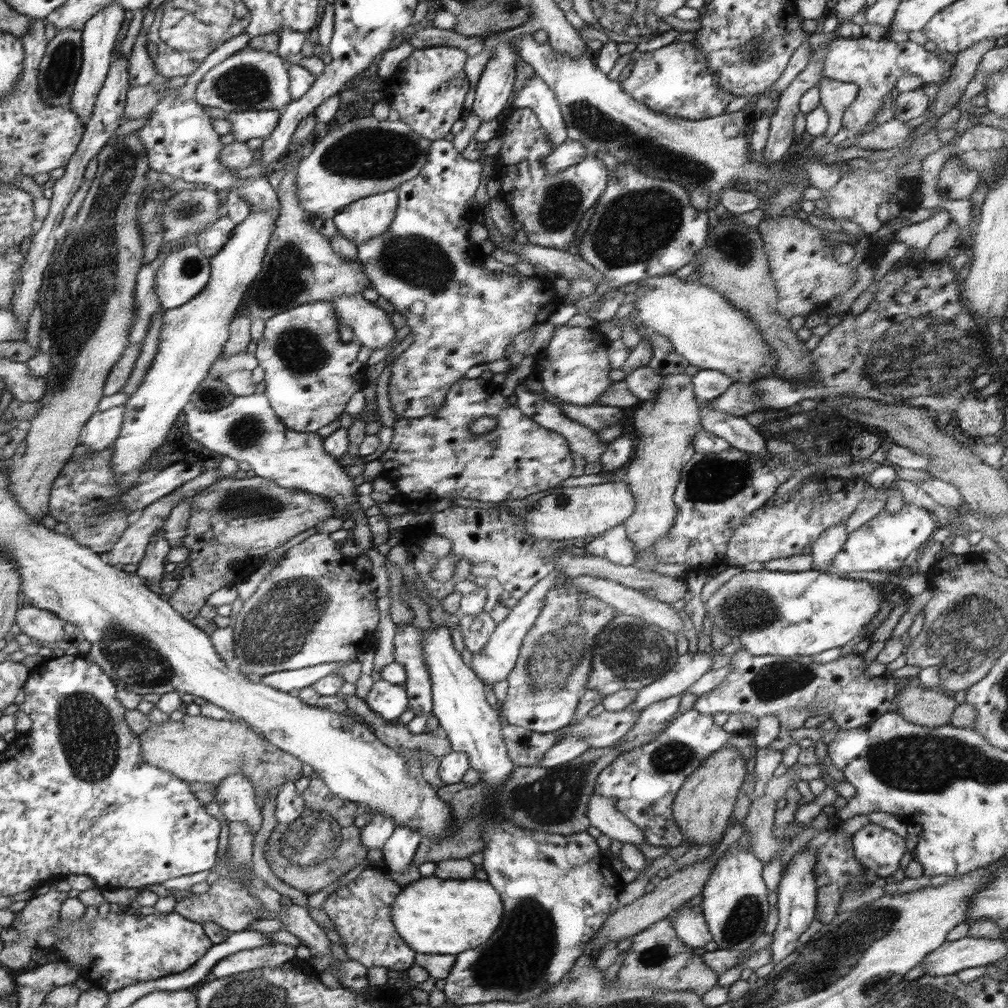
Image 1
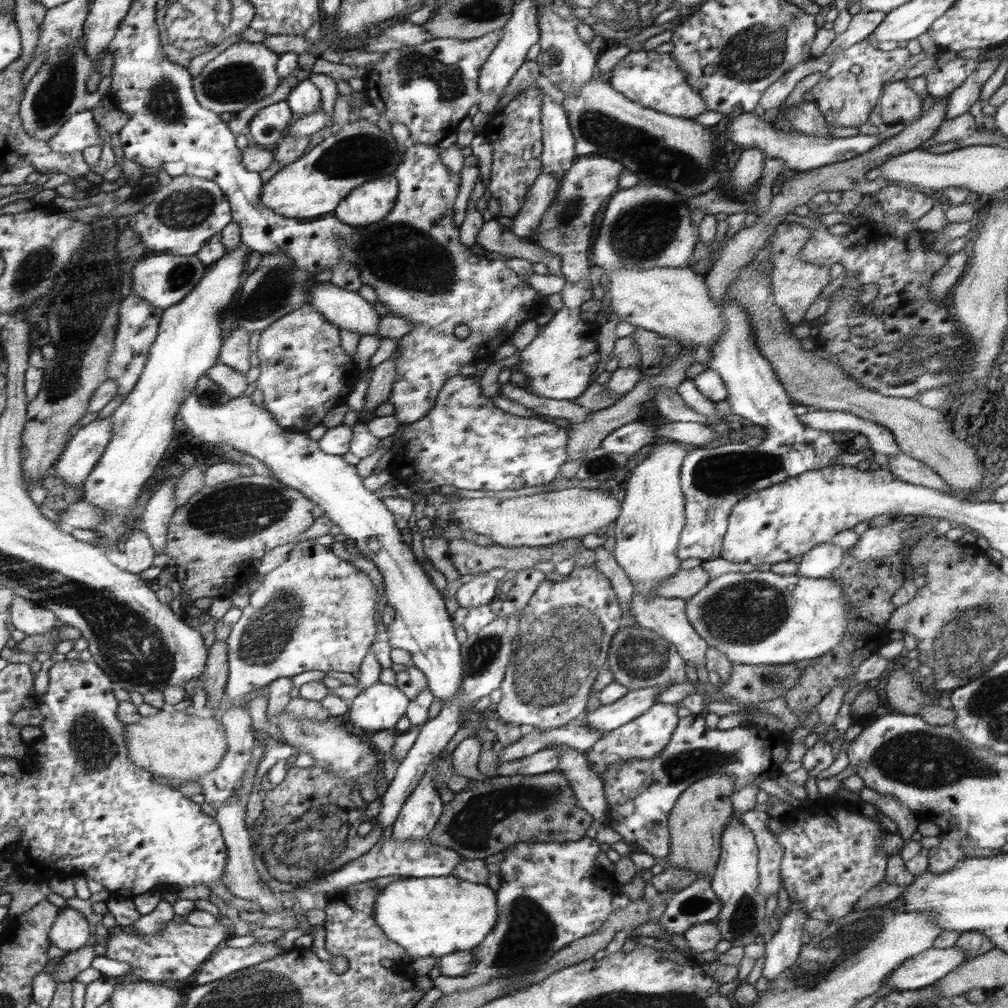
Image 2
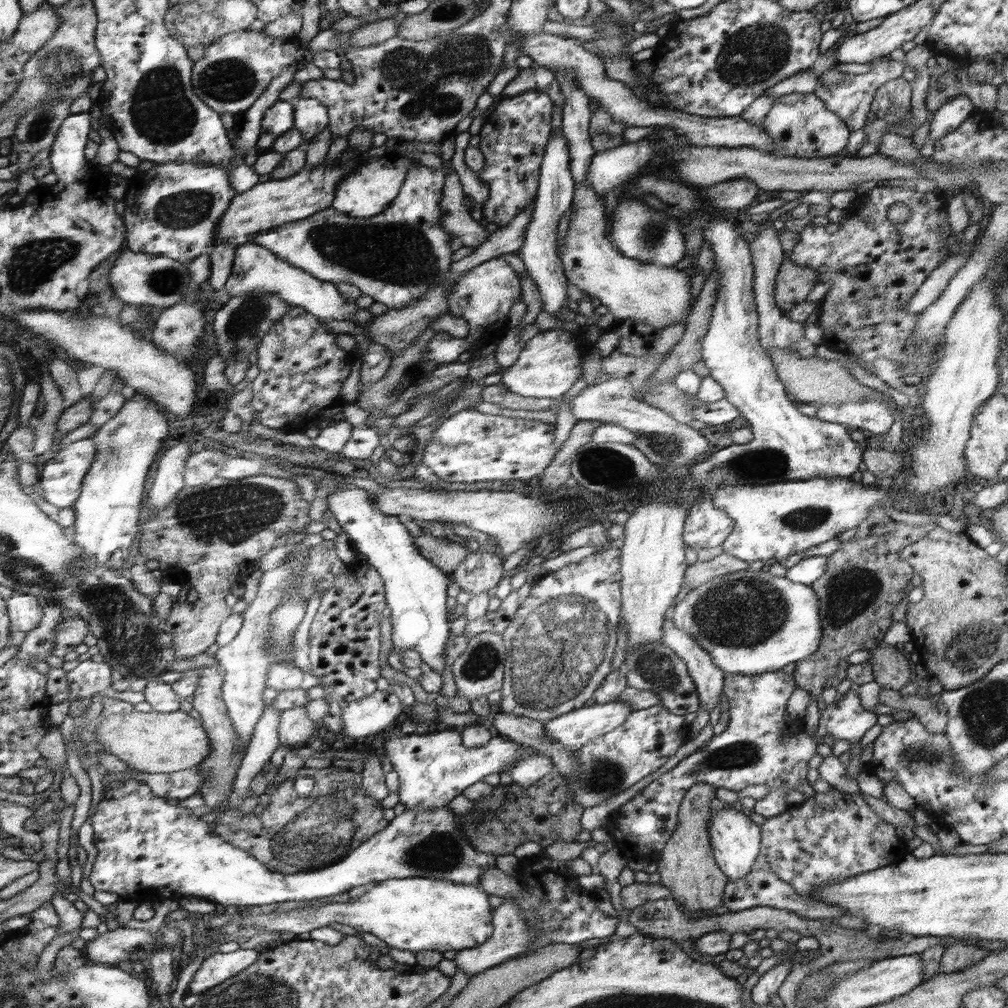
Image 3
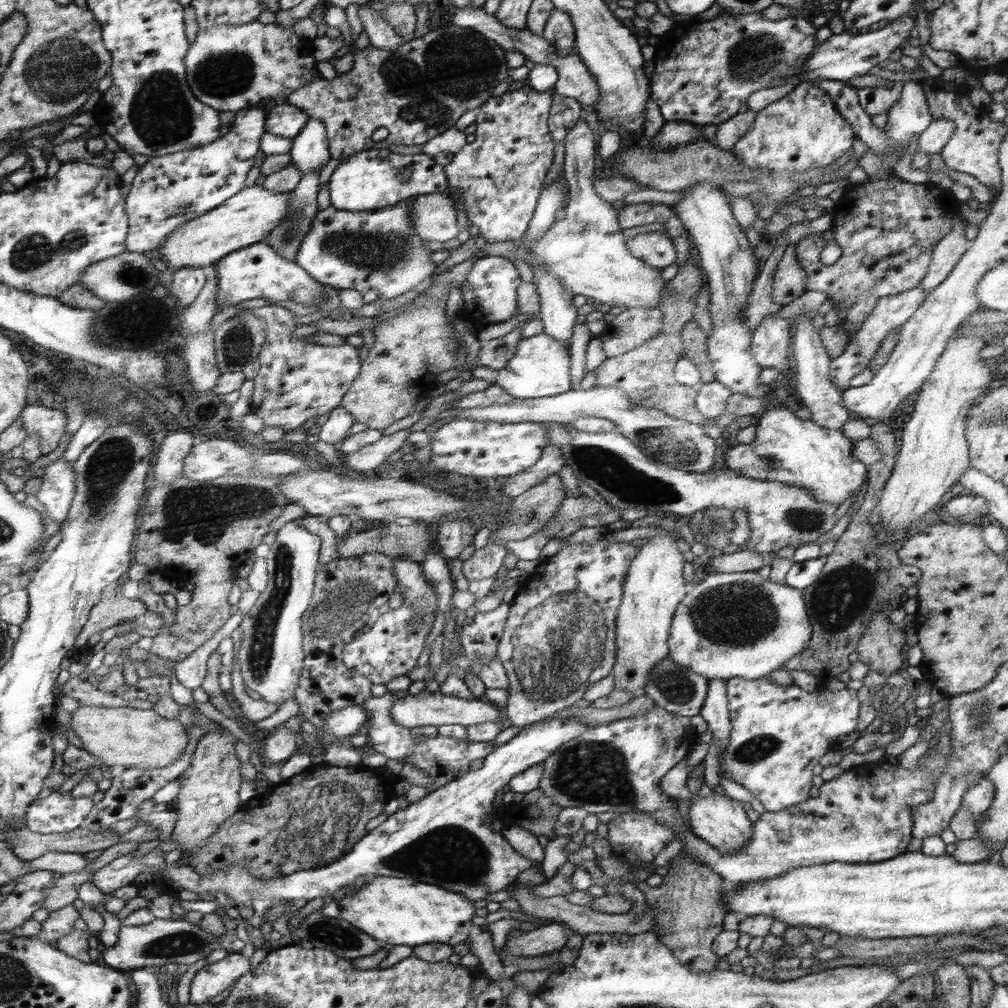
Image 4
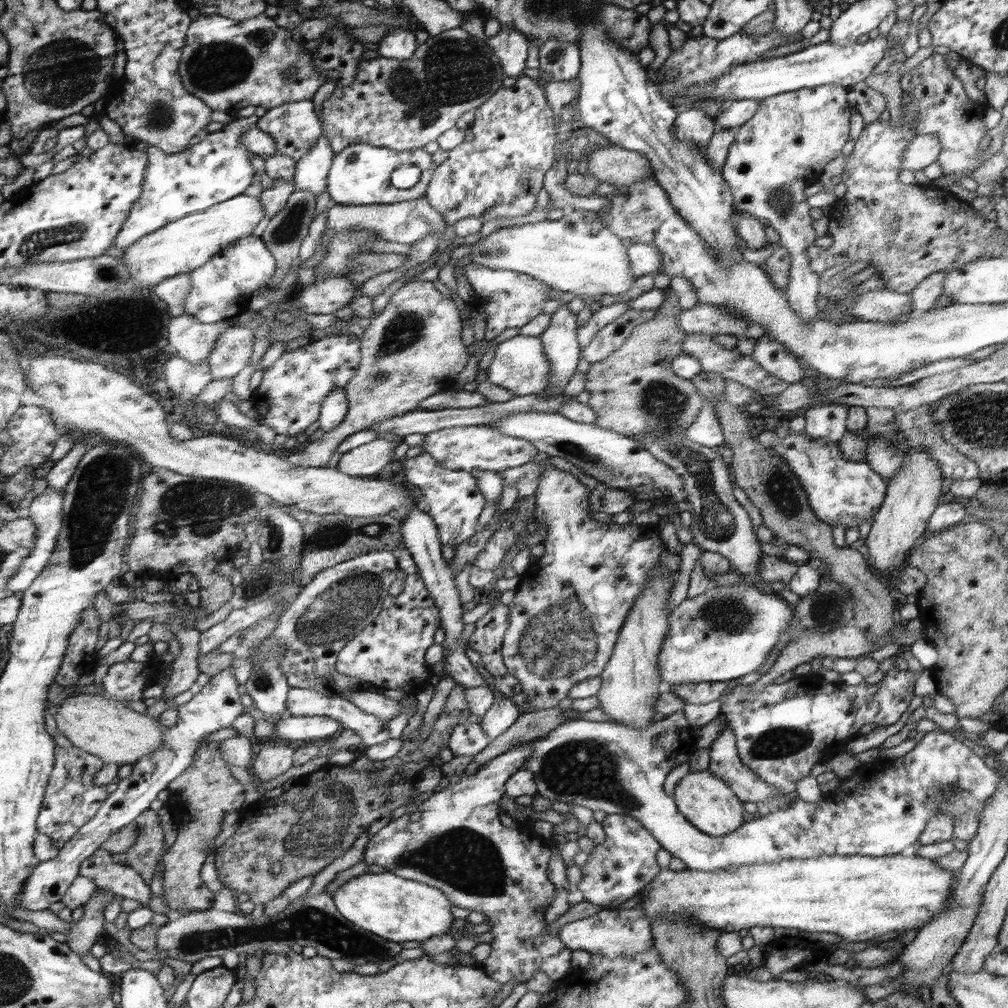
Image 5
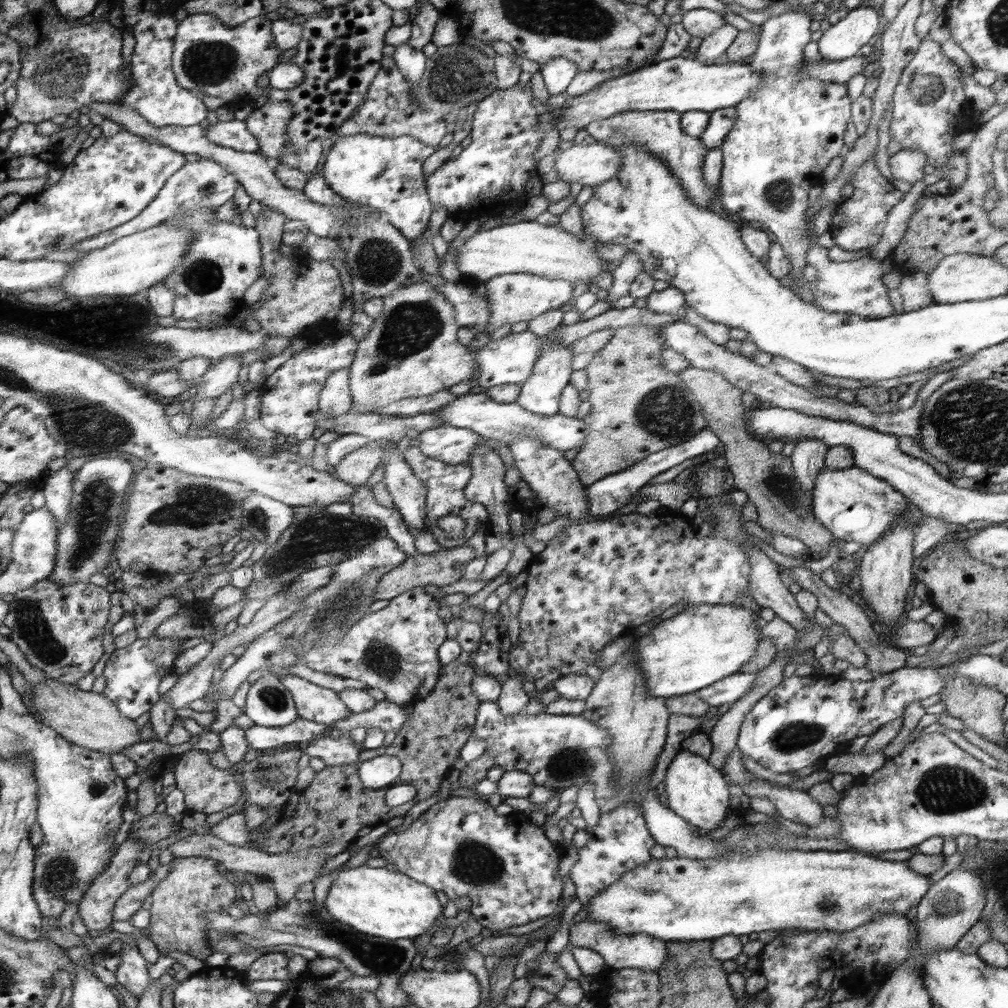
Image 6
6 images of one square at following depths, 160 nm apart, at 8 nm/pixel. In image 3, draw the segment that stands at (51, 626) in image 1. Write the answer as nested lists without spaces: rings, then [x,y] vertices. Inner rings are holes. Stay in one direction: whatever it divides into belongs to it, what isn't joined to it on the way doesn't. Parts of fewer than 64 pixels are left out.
[[[13,591],[7,606],[14,631],[20,630],[27,633],[39,626],[43,617],[43,604],[37,597]]]

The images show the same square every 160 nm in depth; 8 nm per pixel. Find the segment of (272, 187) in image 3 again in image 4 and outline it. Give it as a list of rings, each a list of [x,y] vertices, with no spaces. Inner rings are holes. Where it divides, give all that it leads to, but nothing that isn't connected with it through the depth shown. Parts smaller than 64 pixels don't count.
[[[254,185],[246,187],[214,210],[194,218],[180,229],[170,232],[170,237],[158,247],[159,259],[168,263],[168,268],[211,269],[228,254],[266,242],[270,231],[274,231],[288,213],[290,194],[270,192],[266,187]]]

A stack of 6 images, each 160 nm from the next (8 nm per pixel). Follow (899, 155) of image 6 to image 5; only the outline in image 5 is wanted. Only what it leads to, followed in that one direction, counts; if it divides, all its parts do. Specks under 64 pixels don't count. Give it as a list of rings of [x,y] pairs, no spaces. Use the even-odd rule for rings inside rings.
[[[934,133],[916,135],[907,146],[901,164],[902,169],[915,172],[936,162],[942,150],[940,137]]]

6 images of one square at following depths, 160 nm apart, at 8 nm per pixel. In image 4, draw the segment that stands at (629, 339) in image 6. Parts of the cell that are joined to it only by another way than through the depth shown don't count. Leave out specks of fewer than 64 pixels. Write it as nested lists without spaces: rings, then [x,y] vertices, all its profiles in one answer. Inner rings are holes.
[[[692,250],[688,260],[680,266],[678,278],[667,282],[665,293],[658,306],[663,312],[660,334],[654,335],[654,339],[646,341],[636,350],[614,358],[607,358],[595,370],[595,373],[597,376],[596,386],[621,388],[635,405],[657,408],[663,410],[668,416],[682,418],[690,424],[704,425],[709,420],[695,405],[698,386],[688,386],[675,379],[675,364],[684,356],[686,347],[681,340],[682,328],[684,328],[686,321],[693,320],[700,284],[705,280],[704,273],[697,265],[696,260],[697,257]]]

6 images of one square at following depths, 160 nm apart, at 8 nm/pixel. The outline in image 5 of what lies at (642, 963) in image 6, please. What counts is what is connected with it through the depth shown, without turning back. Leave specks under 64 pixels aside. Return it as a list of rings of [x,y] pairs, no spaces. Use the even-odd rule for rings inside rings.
[[[640,907],[628,909],[602,909],[585,919],[580,919],[557,930],[556,938],[570,951],[583,950],[590,954],[602,954],[606,958],[620,958],[620,956],[636,956],[646,952],[653,945],[651,920]]]

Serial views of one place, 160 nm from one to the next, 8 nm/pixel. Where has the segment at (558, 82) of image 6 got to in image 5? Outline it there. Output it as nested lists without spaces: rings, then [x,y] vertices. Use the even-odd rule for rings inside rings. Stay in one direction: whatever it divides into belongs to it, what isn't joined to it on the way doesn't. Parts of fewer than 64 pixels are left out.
[[[558,39],[545,40],[543,45],[539,46],[540,70],[549,72],[554,81],[572,80],[580,70],[581,56],[577,44],[561,41]]]

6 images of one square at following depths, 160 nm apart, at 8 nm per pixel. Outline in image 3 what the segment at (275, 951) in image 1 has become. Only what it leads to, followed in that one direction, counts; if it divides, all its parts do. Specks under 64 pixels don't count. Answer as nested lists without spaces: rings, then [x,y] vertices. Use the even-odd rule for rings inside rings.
[[[239,948],[236,952],[228,954],[222,954],[219,951],[214,954],[209,952],[208,958],[196,970],[193,981],[189,984],[188,993],[205,993],[208,989],[212,989],[222,981],[240,973],[241,970],[254,965],[259,957],[260,953],[254,949]]]

